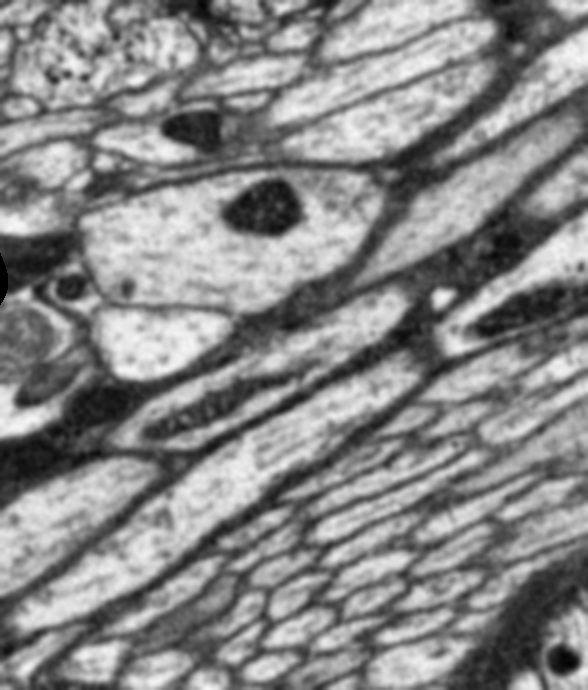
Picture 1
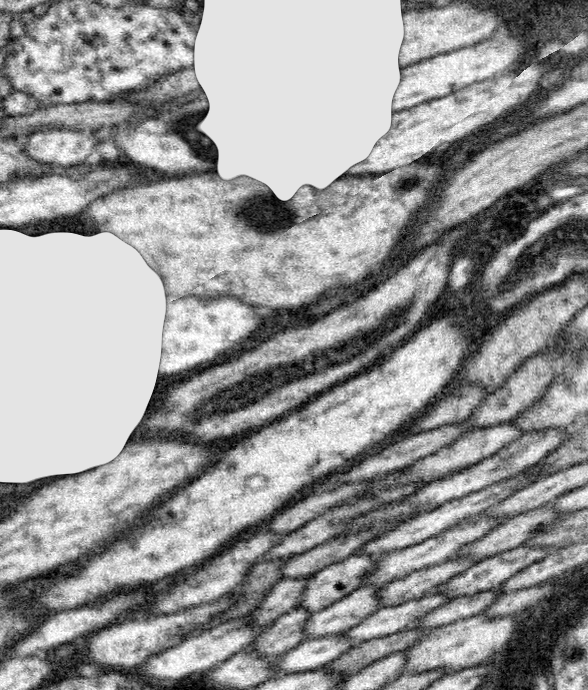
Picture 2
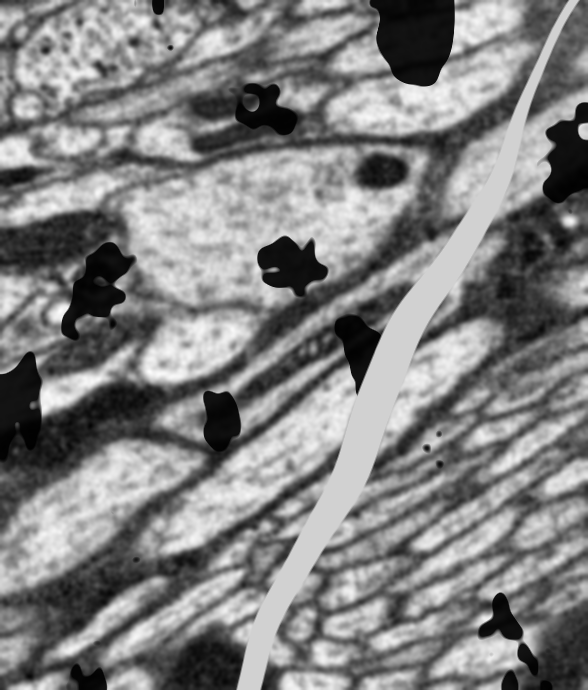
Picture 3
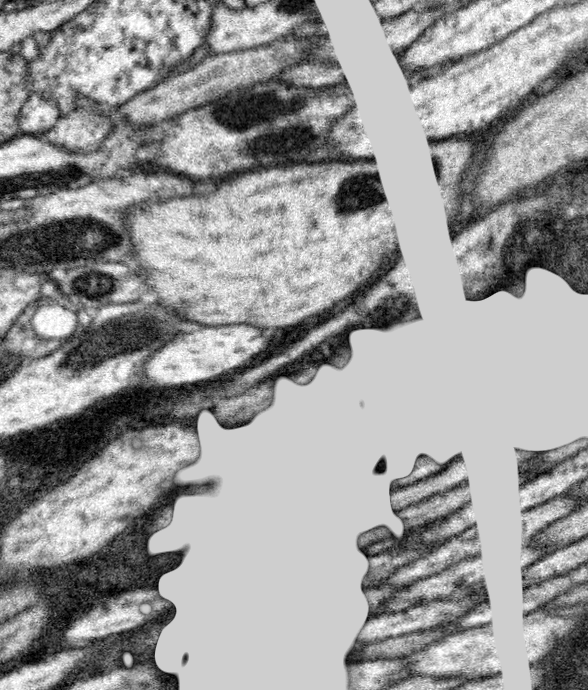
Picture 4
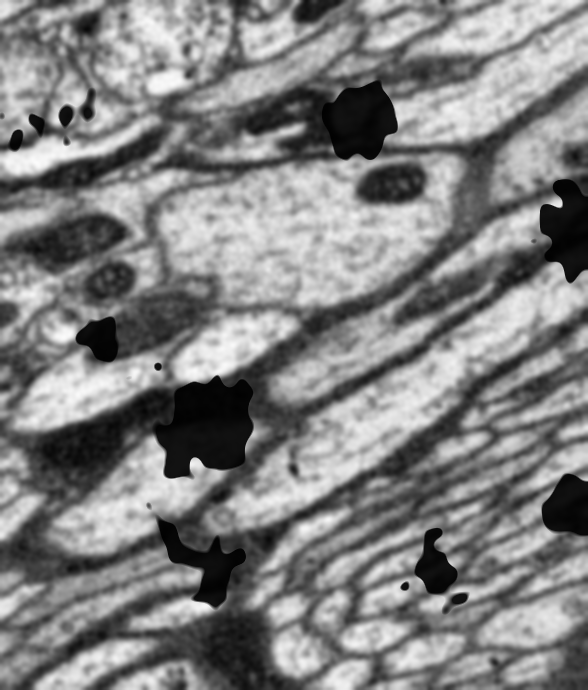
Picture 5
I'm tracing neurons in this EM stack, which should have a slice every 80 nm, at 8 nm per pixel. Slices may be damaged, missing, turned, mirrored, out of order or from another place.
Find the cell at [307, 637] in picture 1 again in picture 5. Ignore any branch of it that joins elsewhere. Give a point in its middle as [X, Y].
[392, 595]

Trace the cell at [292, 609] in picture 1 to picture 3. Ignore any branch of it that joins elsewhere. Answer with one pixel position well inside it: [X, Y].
[356, 584]

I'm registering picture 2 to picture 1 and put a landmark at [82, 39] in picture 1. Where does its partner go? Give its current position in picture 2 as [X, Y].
[63, 35]

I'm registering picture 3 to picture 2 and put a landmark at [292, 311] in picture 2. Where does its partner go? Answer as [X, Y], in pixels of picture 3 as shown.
[274, 314]

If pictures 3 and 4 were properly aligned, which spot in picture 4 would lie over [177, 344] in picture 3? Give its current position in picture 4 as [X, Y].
[171, 350]

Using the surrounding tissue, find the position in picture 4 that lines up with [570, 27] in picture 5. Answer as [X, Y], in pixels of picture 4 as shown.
[583, 7]

